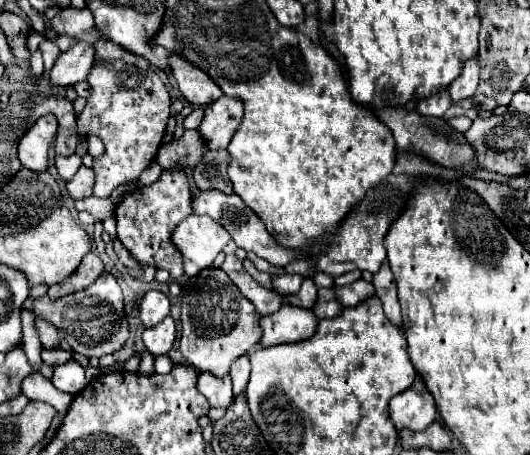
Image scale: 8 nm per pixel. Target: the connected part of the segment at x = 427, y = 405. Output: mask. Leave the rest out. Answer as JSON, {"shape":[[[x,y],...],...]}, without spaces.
{"shape":[[[420,379],[390,399],[390,417],[398,429],[412,427],[414,431],[426,429],[436,419],[434,399]]]}

